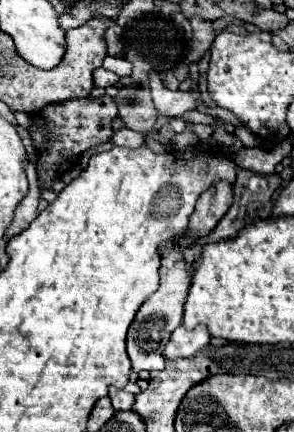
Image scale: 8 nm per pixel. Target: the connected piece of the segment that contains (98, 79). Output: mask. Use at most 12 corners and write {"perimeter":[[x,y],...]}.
{"perimeter":[[97,68],[93,72],[95,86],[113,86],[119,76]]}

